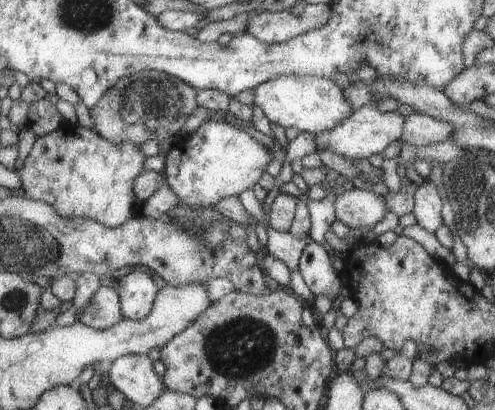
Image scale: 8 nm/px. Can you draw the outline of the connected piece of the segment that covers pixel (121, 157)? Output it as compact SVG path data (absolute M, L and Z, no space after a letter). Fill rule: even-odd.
M64 122L48 136L38 137L31 149L24 166L16 169L16 174L22 180L22 190L26 198L44 201L52 204L56 212L64 218L90 218L107 227L116 228L136 216L140 216L143 203L136 198L135 180L142 172L142 162L146 156L138 152L134 142L112 144L106 138L96 134L94 130L80 124L73 125Z

